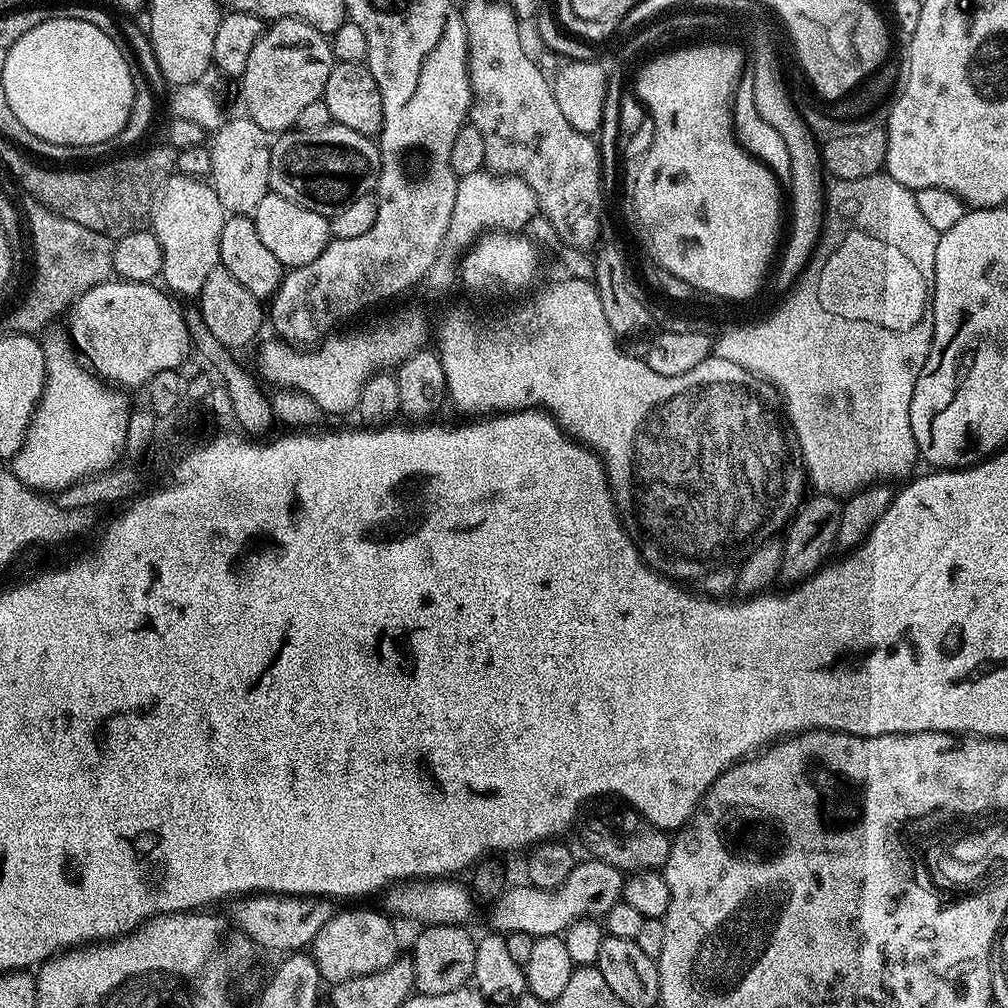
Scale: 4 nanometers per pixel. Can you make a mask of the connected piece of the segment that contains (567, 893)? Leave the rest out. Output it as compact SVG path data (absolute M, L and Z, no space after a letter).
M595 858L585 864L576 862L563 884L556 888L536 888L522 882L517 888L505 887L499 896L491 901L492 924L497 933L521 932L533 938L537 936L559 936L575 920L584 917L603 918L622 898L625 879L620 869Z

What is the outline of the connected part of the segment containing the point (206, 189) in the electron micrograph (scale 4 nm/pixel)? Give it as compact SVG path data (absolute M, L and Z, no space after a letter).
M173 174L161 188L159 197L156 201L155 209L152 213L150 230L158 238L164 254L164 271L162 280L169 289L174 288L184 296L199 297L202 290L202 282L206 282L210 270L214 270L220 263L220 251L218 242L222 238L222 226L226 219L226 213L219 201L218 194L207 179L183 174Z

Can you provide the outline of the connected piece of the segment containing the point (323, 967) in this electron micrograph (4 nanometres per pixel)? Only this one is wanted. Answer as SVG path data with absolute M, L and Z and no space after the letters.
M356 908L353 912L337 911L335 916L318 930L310 945L310 955L320 971L325 985L338 986L355 976L365 976L380 972L397 959L400 944L396 941L396 928L383 911L370 912L366 908Z

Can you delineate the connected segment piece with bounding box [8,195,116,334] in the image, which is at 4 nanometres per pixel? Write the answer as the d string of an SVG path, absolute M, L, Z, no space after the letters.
M30 195L23 197L22 216L27 229L36 233L37 265L30 270L32 285L24 301L9 314L8 324L16 334L40 334L51 320L58 319L64 311L67 313L81 296L113 275L116 240L98 234L98 230L78 226L78 222L47 208Z

